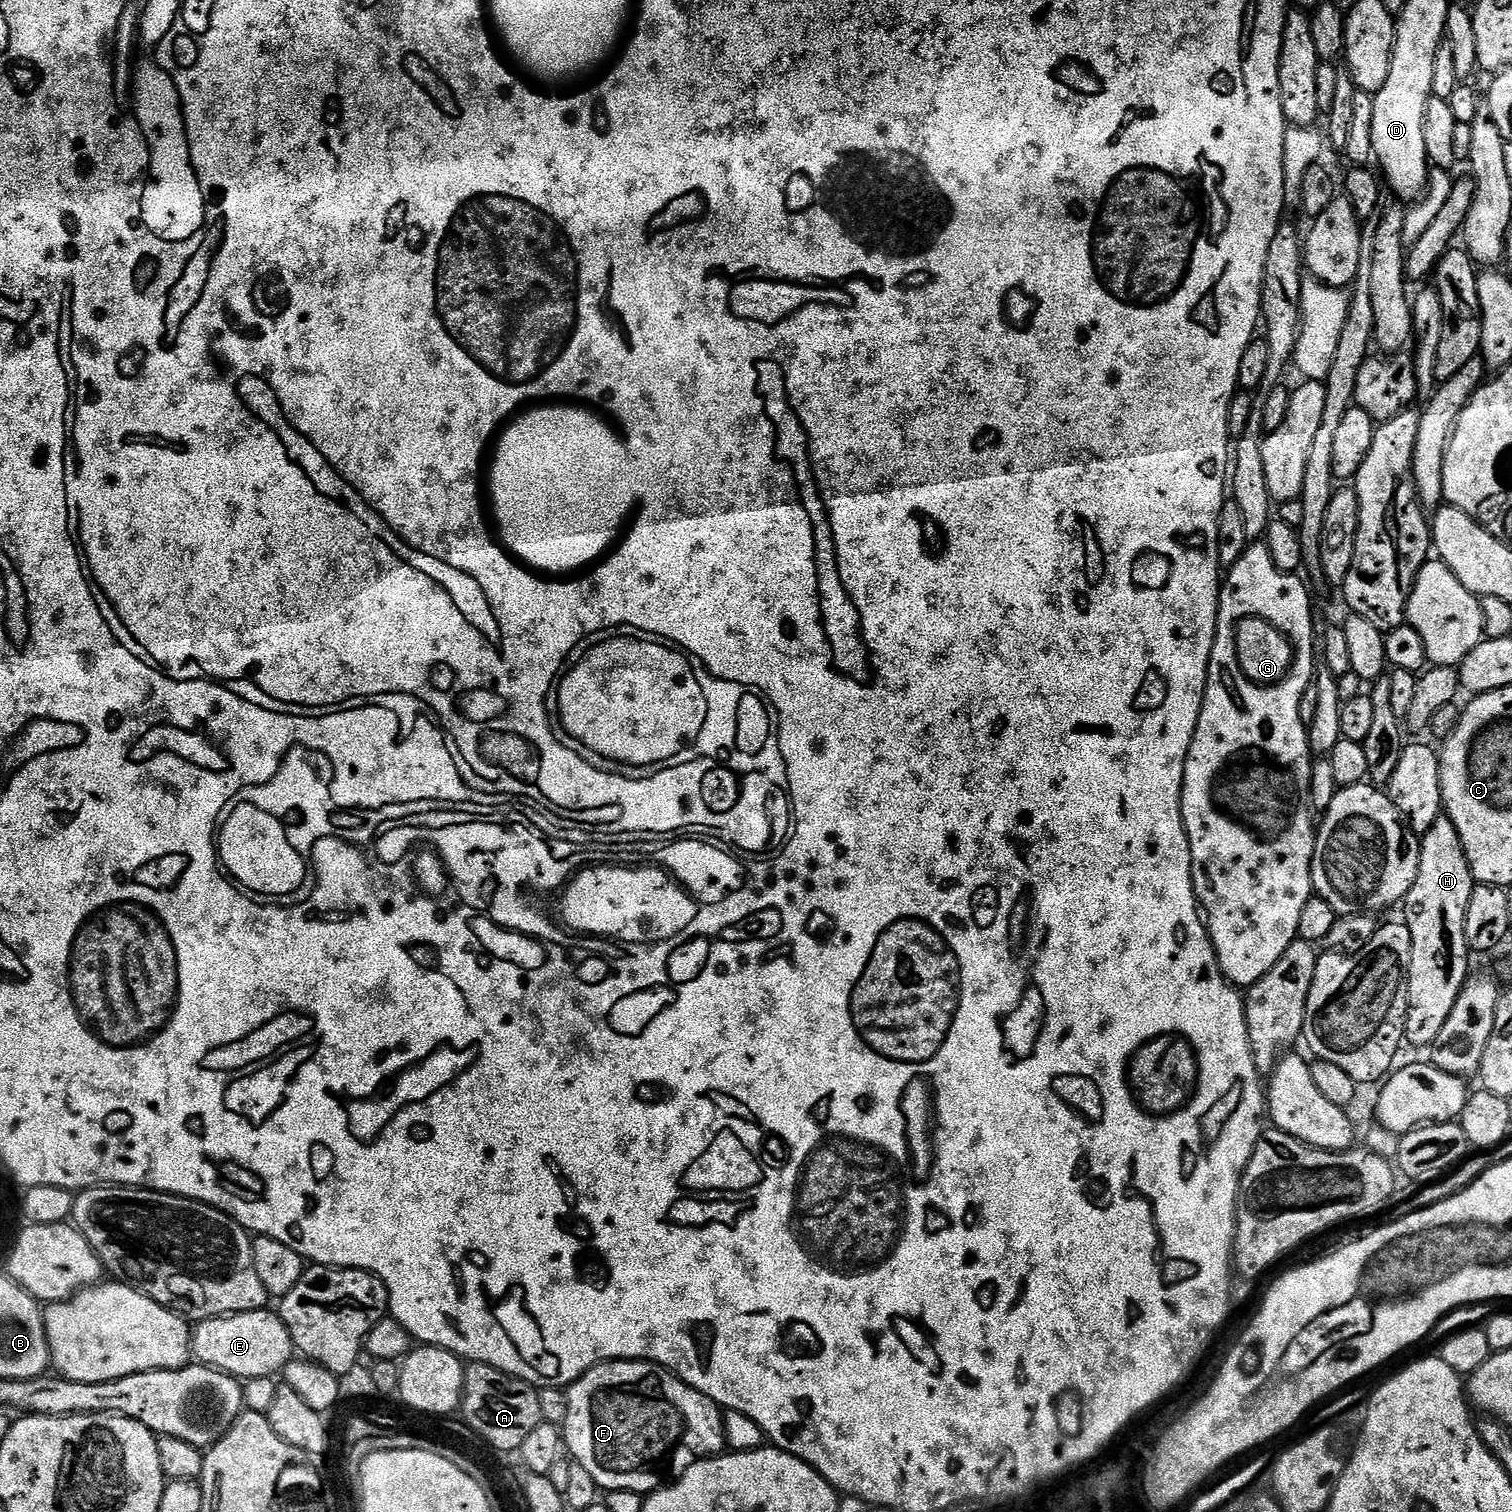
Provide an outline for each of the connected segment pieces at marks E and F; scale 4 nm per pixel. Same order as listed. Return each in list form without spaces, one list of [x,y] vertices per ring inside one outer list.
[[[272,1310],[236,1312],[233,1316],[213,1316],[191,1329],[192,1356],[207,1368],[227,1372],[237,1380],[275,1377],[294,1358],[292,1339],[284,1321]]]
[[[609,1360],[602,1364],[595,1364],[589,1372],[584,1373],[580,1379],[568,1385],[566,1389],[568,1397],[568,1409],[566,1410],[566,1422],[562,1426],[564,1434],[564,1446],[567,1455],[577,1464],[581,1464],[594,1478],[597,1489],[613,1492],[614,1490],[630,1490],[641,1494],[651,1494],[665,1483],[664,1475],[668,1478],[679,1477],[697,1460],[707,1460],[710,1456],[719,1456],[725,1451],[724,1442],[724,1412],[720,1405],[706,1394],[694,1390],[686,1382],[682,1382],[667,1368],[661,1368],[659,1364],[650,1364],[646,1360]]]

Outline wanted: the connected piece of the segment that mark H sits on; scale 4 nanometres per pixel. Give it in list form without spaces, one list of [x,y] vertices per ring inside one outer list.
[[[1442,814],[1420,837],[1420,865],[1418,878],[1414,878],[1414,886],[1410,886],[1408,895],[1402,901],[1404,908],[1403,923],[1407,924],[1412,939],[1412,957],[1408,967],[1408,1013],[1404,1023],[1404,1038],[1416,1048],[1435,1045],[1442,1026],[1450,1018],[1450,1010],[1454,1010],[1454,1002],[1458,1002],[1460,991],[1464,989],[1470,975],[1468,956],[1470,949],[1466,942],[1466,906],[1470,902],[1470,894],[1474,887],[1474,868],[1470,863],[1469,853],[1464,851],[1464,843],[1460,840],[1454,822],[1447,814]]]

